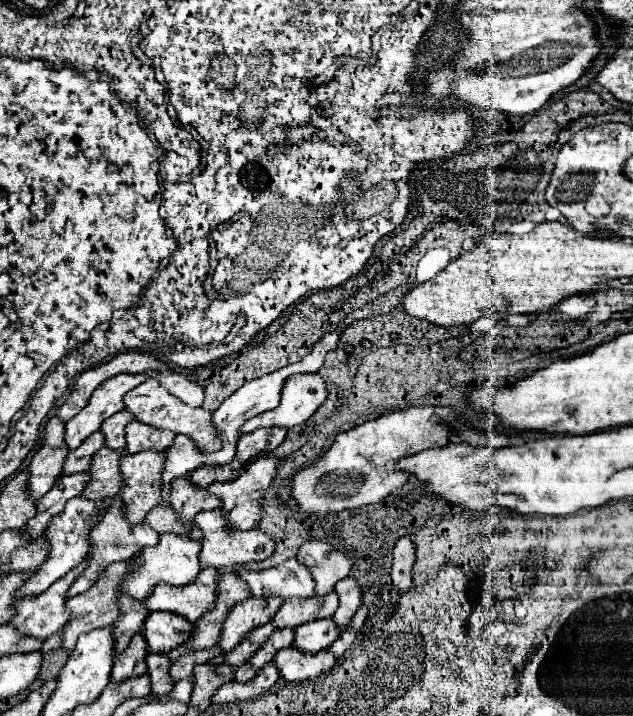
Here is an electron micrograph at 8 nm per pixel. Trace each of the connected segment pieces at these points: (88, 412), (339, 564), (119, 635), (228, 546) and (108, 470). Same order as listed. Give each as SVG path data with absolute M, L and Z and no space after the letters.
M123 373L99 385L99 389L95 389L95 393L91 395L87 407L79 415L75 415L71 421L67 421L67 427L65 427L67 447L69 449L79 447L91 433L101 429L101 423L107 417L123 411L125 393L129 393L143 381L147 381L143 373Z
M307 541L297 553L297 561L301 561L313 575L317 587L317 595L327 595L335 589L335 583L345 579L351 573L351 557L335 551L331 545L323 541Z
M125 593L119 597L119 609L121 609L121 615L117 623L113 625L117 653L125 651L131 637L143 627L143 621L147 619L147 613L149 613L149 609L141 601L135 601L133 597L127 597Z
M211 509L211 511L201 511L195 519L195 527L201 527L203 531L203 549L201 549L201 567L229 567L229 565L241 565L241 563L251 563L251 561L263 561L273 555L275 551L275 541L271 535L267 535L261 529L251 529L251 531L239 531L231 525L227 525L227 519L223 517L223 509Z
M101 449L93 457L93 465L89 469L93 481L85 487L81 497L87 499L107 499L115 497L119 489L123 489L123 477L119 473L119 457L129 455L125 449L113 451L113 449Z

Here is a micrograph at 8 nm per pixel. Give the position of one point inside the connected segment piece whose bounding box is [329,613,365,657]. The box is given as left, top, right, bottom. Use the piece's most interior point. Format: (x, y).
(343, 642)

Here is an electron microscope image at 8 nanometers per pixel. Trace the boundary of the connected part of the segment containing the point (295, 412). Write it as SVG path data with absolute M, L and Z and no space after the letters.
M293 375L287 379L283 387L283 397L281 403L267 411L261 413L253 419L249 419L241 433L251 433L259 427L295 427L305 423L327 399L329 391L327 385L323 383L323 377L319 375Z

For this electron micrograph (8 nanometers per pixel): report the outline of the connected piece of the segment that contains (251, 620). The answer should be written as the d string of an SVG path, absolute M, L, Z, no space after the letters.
M249 597L247 601L237 603L223 623L219 647L223 651L235 649L251 629L269 623L281 605L281 597Z

